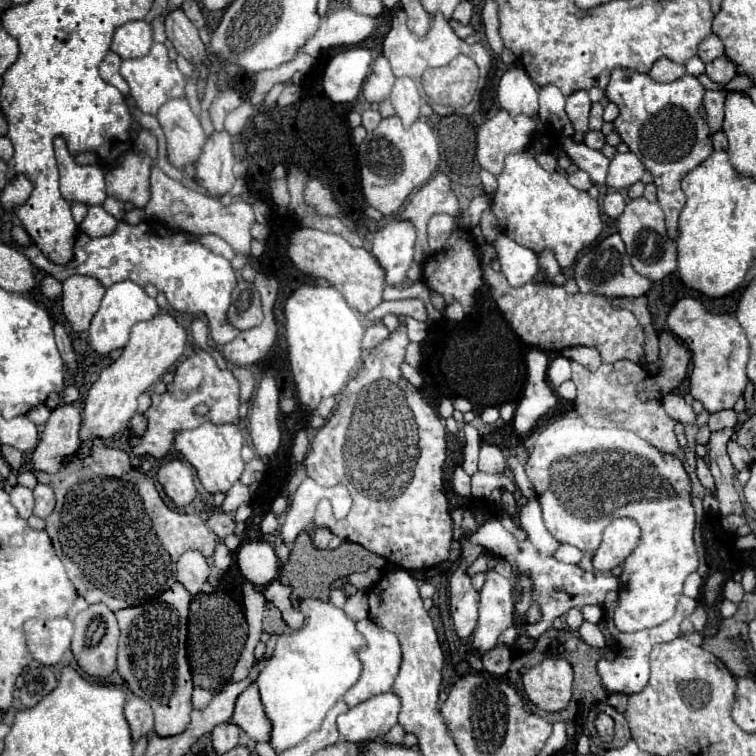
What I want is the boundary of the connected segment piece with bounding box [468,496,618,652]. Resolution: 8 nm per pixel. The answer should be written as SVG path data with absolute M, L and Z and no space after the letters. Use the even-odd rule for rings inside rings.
M534 496L528 498L528 502L518 512L518 522L520 522L520 528L526 532L526 540L516 540L516 536L512 532L508 532L494 514L490 514L488 510L484 510L480 506L472 506L472 508L468 508L468 512L472 516L486 516L488 514L488 518L484 522L480 522L474 532L468 534L468 540L484 546L486 550L500 554L504 560L508 560L512 566L512 572L516 576L516 582L522 586L520 600L514 600L514 622L498 638L498 644L510 648L510 652L514 652L514 642L520 636L518 624L522 624L528 638L538 640L552 626L552 622L556 618L564 616L570 608L582 608L586 604L602 606L604 596L612 590L618 590L618 578L612 572L586 572L580 566L564 564L554 558L558 542L548 534L544 522L542 522L540 504L536 502ZM532 602L540 604L540 614L542 614L540 622L536 622L536 624L530 624L526 620L526 612L532 606Z

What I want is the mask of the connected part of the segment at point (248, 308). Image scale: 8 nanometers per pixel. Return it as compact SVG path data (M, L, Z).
M240 280L232 292L232 304L228 308L228 322L238 330L250 330L262 322L260 294L254 284Z

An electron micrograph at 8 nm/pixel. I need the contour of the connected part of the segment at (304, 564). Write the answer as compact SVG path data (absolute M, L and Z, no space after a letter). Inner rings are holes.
M302 532L292 546L290 560L282 566L280 582L294 588L294 592L292 592L294 602L298 600L298 596L322 596L322 600L326 602L328 594L330 594L330 586L334 582L350 576L352 572L366 572L372 566L382 568L384 564L386 564L386 560L382 556L372 554L370 550L364 550L364 546L360 546L356 542L342 542L342 546L336 550L318 550L318 548L314 548L310 536L306 532Z

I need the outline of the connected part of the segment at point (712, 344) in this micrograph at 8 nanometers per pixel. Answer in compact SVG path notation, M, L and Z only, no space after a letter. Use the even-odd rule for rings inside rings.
M682 298L672 308L668 316L668 326L692 352L690 394L694 396L694 400L700 400L704 410L710 414L732 408L748 384L748 340L742 326L736 322L736 316L710 314L698 300Z

